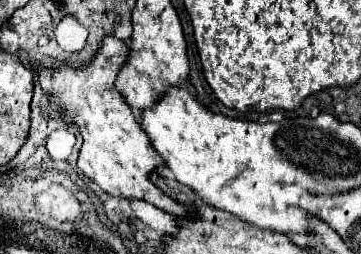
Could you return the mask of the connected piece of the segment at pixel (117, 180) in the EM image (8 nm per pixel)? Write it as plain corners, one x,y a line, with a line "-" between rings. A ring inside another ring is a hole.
107,33
87,65
71,67
65,61
49,61
47,65
41,65
37,59
31,61
39,69
41,87
49,95
53,109
61,113
65,123
75,125
83,135
79,169
109,195
143,199
167,213
185,217
189,209
167,197
159,187
149,181
149,175
157,169
157,165
163,163
163,159
157,155
149,137
135,121
131,107
127,105
123,95
115,89
115,77
125,65
127,55
127,43
123,43
113,33
-
51,63
55,63
57,67
53,67

